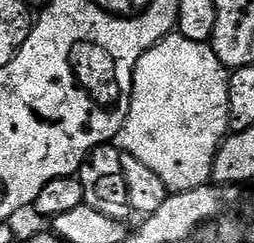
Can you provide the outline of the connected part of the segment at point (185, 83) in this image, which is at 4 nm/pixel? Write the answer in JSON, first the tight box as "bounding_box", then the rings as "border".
{"bounding_box":[117,31,230,193],"border":[[[175,31],[141,55],[133,75],[129,115],[121,127],[117,145],[122,152],[133,155],[133,159],[155,172],[164,181],[168,193],[193,191],[193,187],[201,187],[212,180],[215,156],[230,128],[229,70],[217,59],[208,42],[185,39]]]}

